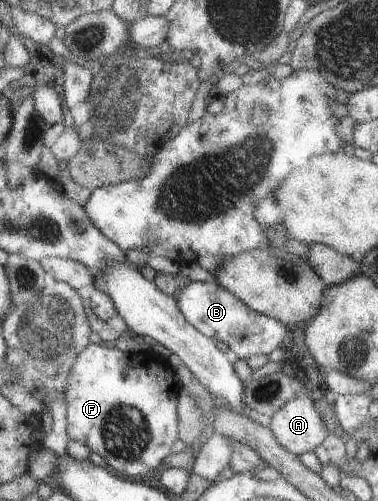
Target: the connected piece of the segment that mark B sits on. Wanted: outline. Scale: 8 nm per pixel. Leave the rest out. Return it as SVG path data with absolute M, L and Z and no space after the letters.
M187 281L177 296L180 310L194 328L212 340L227 345L235 359L247 361L257 355L269 355L284 344L289 326L252 310L247 303L217 283Z

